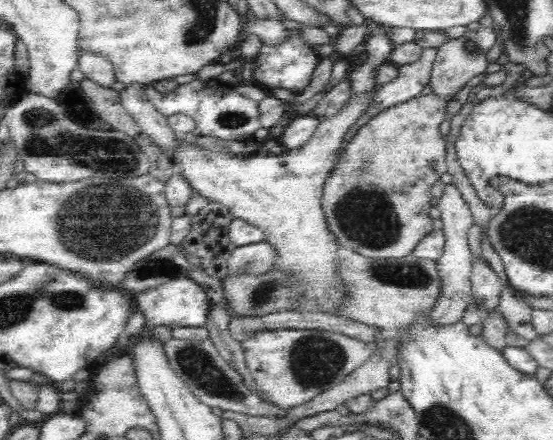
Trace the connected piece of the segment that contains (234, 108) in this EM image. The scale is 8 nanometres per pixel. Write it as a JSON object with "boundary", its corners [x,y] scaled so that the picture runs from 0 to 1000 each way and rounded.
{"boundary":[[[349,182],[344,189],[324,191],[309,211],[288,211],[275,193],[262,198],[269,232],[288,250],[291,261],[306,266],[333,257],[353,273],[353,289],[371,311],[389,311],[407,323],[443,320],[458,316],[461,298],[472,289],[465,230],[447,223],[429,207],[425,195],[387,182]]]}

